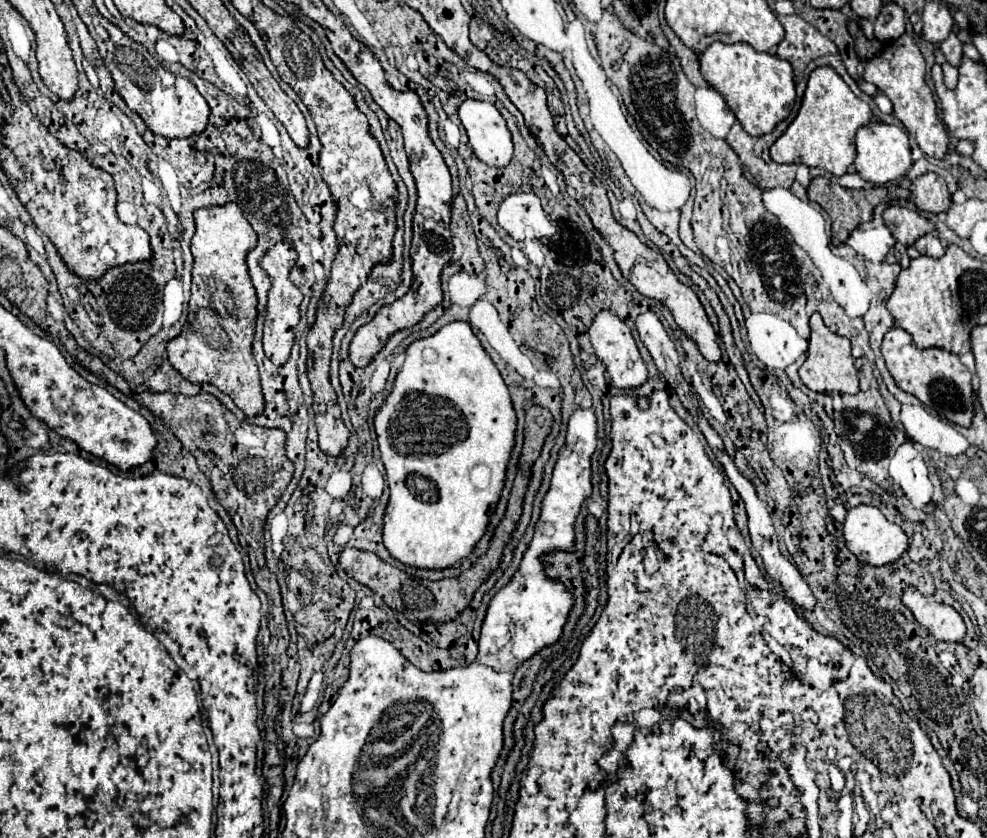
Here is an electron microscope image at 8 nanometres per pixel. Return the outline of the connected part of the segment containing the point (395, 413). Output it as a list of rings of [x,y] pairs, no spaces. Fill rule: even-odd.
[[[460,320],[450,322],[450,324],[442,326],[434,336],[416,340],[408,346],[404,366],[396,376],[394,388],[392,388],[390,396],[386,398],[386,404],[376,414],[374,428],[378,434],[378,446],[382,452],[382,460],[384,460],[386,476],[388,476],[388,486],[390,486],[390,502],[388,502],[388,508],[384,514],[384,546],[386,546],[386,550],[398,562],[402,562],[406,566],[414,566],[414,568],[444,570],[444,568],[460,566],[460,562],[472,554],[474,546],[480,542],[480,538],[484,536],[484,532],[488,528],[488,522],[492,518],[490,508],[496,506],[500,500],[504,480],[506,480],[506,466],[508,466],[508,460],[512,456],[512,448],[516,442],[516,412],[512,408],[508,388],[506,388],[496,364],[492,362],[488,352],[482,348],[478,336],[474,334],[474,330],[468,322],[460,322]]]

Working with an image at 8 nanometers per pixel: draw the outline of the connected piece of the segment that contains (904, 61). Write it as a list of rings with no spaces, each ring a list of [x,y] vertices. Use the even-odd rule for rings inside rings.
[[[904,34],[892,42],[886,42],[880,50],[880,56],[874,56],[872,60],[864,62],[864,80],[878,86],[880,92],[884,92],[892,104],[894,104],[894,116],[904,124],[908,134],[918,142],[918,146],[924,150],[930,158],[944,158],[944,154],[950,148],[948,134],[944,130],[944,124],[936,116],[936,102],[932,96],[932,90],[928,88],[926,80],[926,62],[920,54],[914,38],[910,34]]]

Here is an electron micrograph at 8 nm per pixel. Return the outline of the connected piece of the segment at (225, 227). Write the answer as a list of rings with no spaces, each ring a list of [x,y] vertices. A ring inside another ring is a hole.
[[[234,202],[214,208],[202,208],[194,212],[196,220],[196,234],[192,236],[190,248],[194,256],[194,270],[192,270],[192,298],[188,302],[188,322],[178,338],[168,342],[168,360],[170,364],[190,382],[208,382],[228,394],[234,404],[246,416],[258,416],[264,410],[264,396],[260,388],[258,366],[252,356],[252,340],[258,316],[258,300],[254,284],[248,276],[246,256],[256,246],[258,236],[250,222],[244,218],[240,208]]]

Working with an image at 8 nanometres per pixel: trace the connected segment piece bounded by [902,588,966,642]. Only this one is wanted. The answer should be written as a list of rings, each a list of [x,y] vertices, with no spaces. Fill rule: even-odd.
[[[906,588],[902,600],[912,610],[920,626],[926,628],[936,640],[944,640],[944,642],[964,640],[966,636],[964,620],[952,606],[940,604],[930,596],[922,596],[916,588]]]

